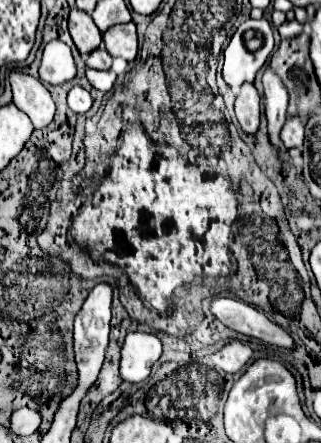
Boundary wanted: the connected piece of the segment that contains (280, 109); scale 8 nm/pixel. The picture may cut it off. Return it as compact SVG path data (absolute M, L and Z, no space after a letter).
M271 68L263 72L263 92L265 92L265 114L267 114L269 140L275 146L275 150L281 150L283 144L279 140L279 132L287 120L287 88L283 86L281 78Z

